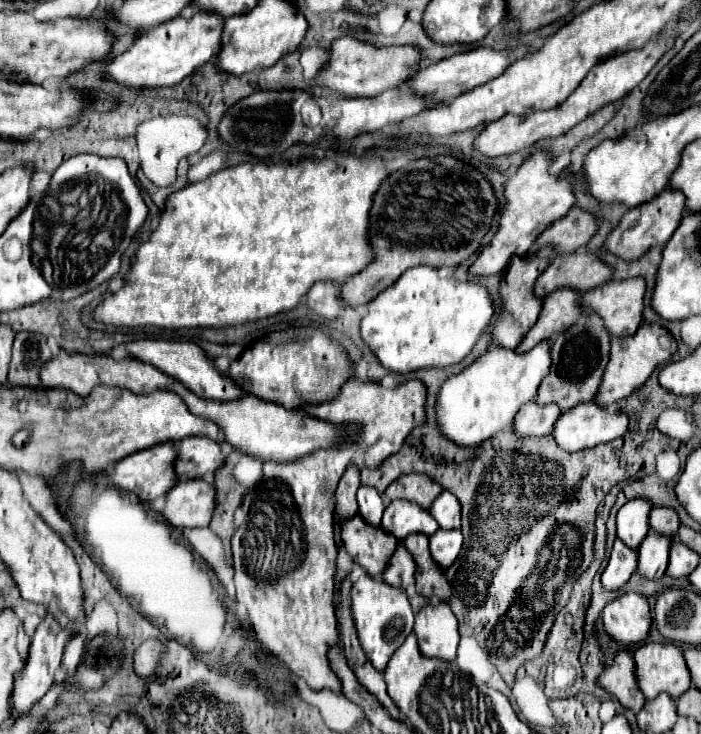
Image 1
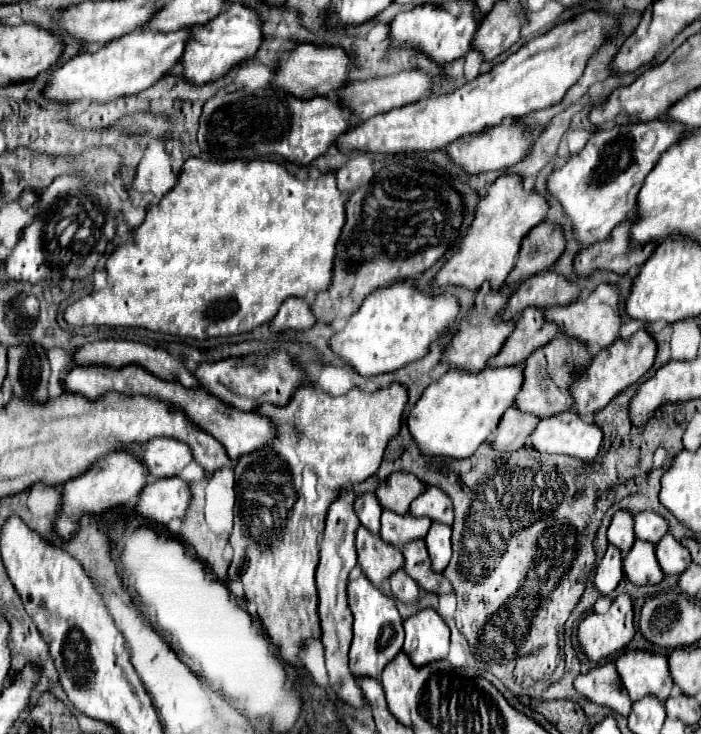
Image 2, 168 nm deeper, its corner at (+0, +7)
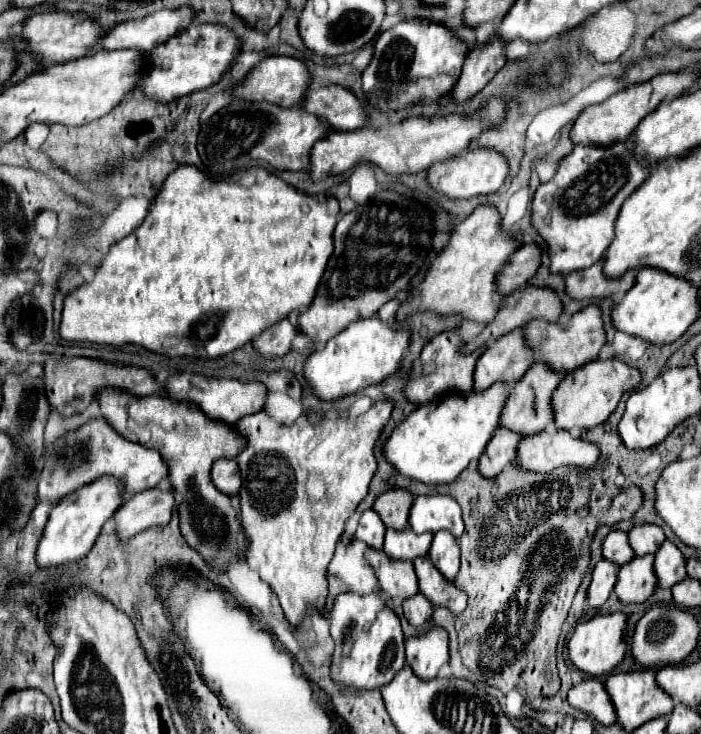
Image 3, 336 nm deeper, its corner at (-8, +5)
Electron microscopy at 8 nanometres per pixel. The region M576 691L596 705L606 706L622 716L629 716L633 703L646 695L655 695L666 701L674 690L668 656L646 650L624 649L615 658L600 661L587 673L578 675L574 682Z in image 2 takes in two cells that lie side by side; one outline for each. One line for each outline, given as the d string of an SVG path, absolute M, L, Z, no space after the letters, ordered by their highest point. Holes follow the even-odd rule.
M624 649L614 658L614 661L616 661L616 668L621 683L625 691L628 691L629 699L633 703L641 700L646 695L655 695L657 699L666 701L676 690L673 684L672 672L670 672L668 656L664 656L664 654L655 654L639 649Z
M600 661L587 673L578 675L576 691L596 705L606 706L622 716L629 716L633 702L619 678L616 661Z

